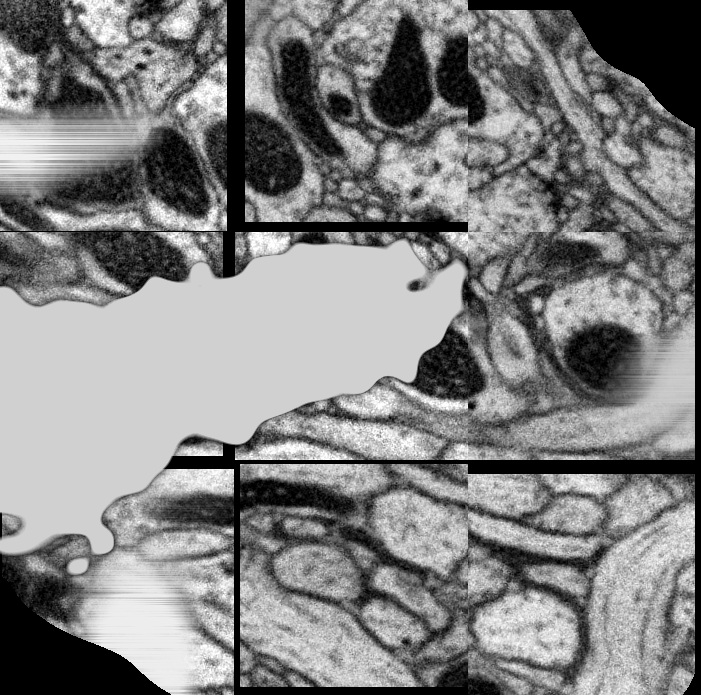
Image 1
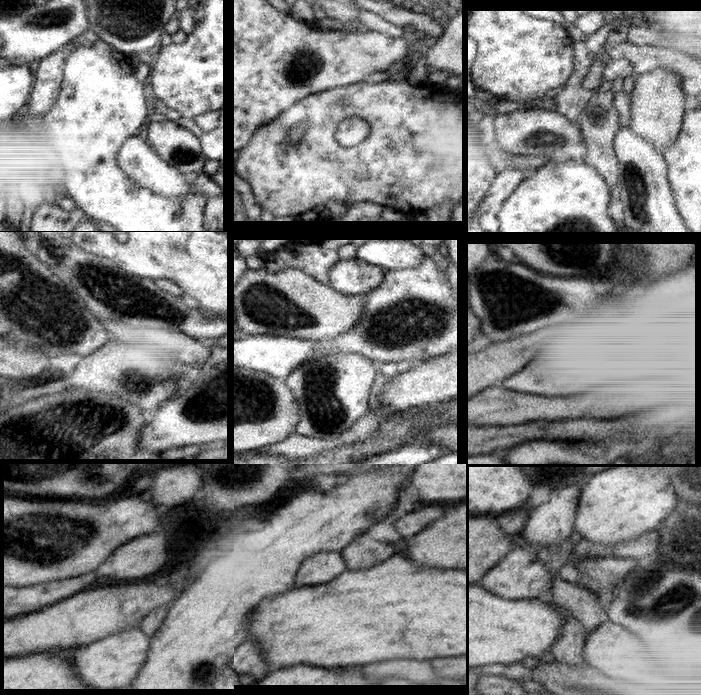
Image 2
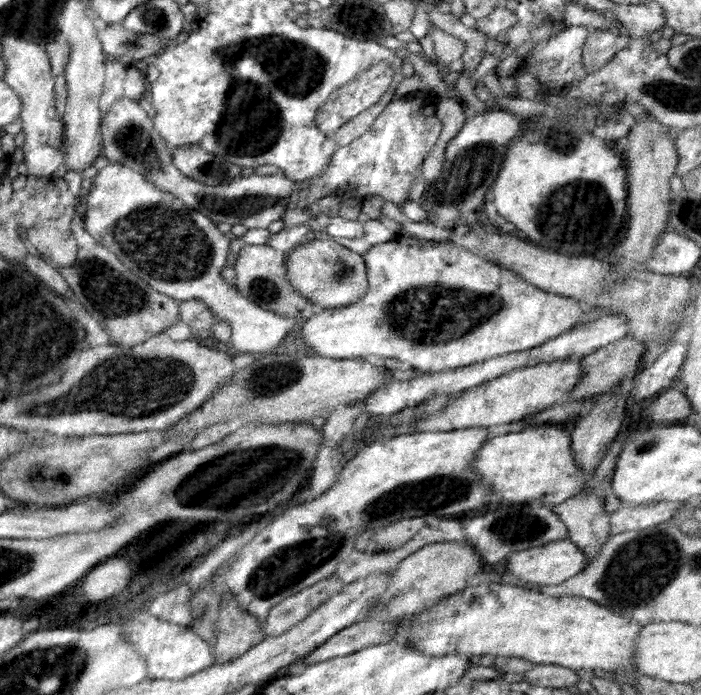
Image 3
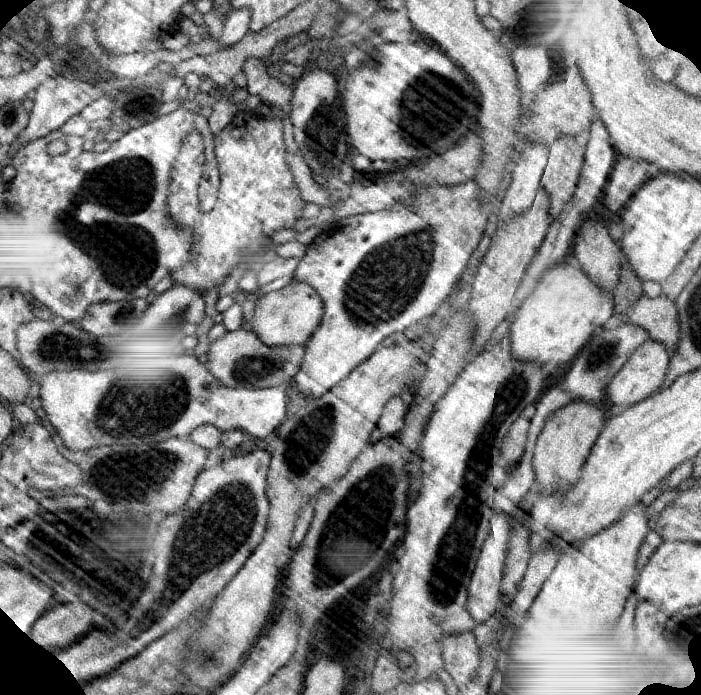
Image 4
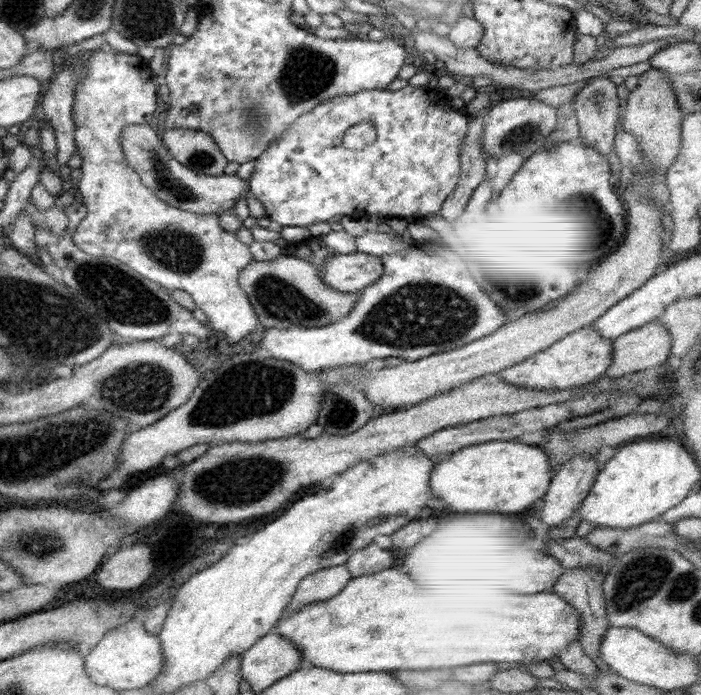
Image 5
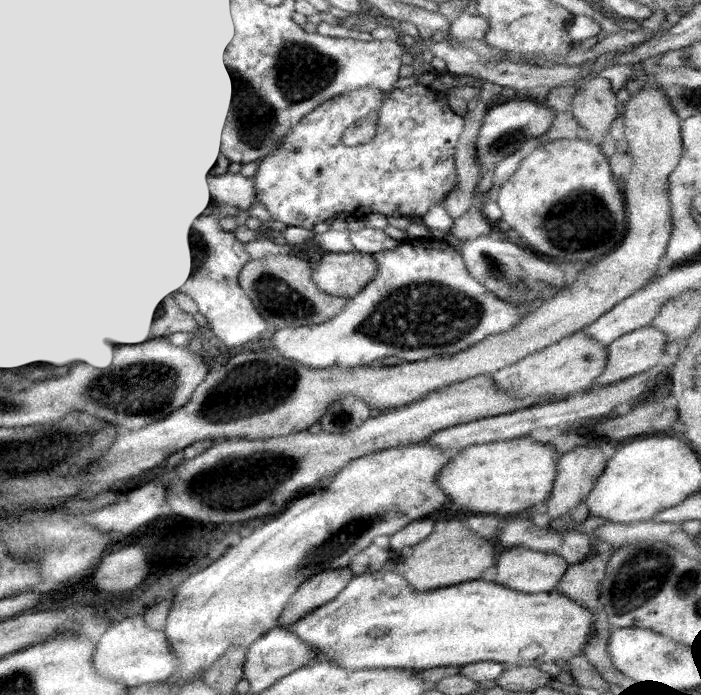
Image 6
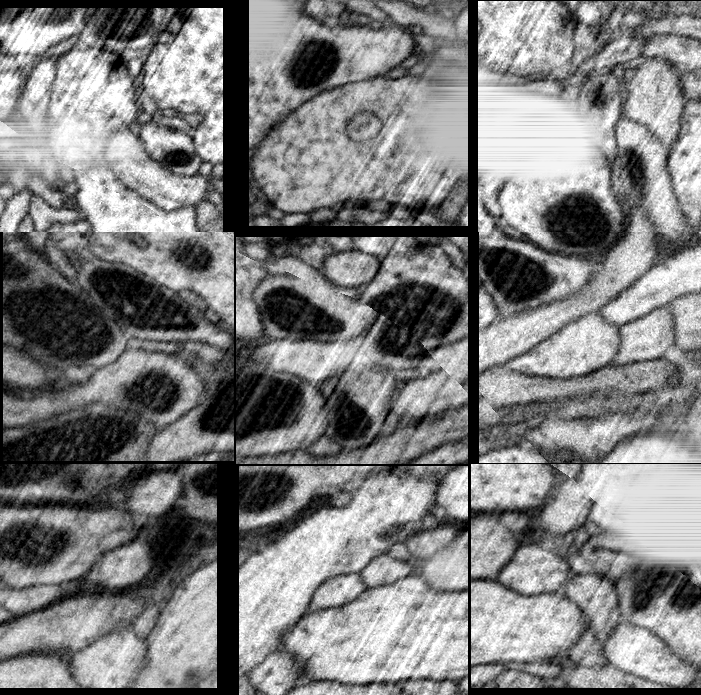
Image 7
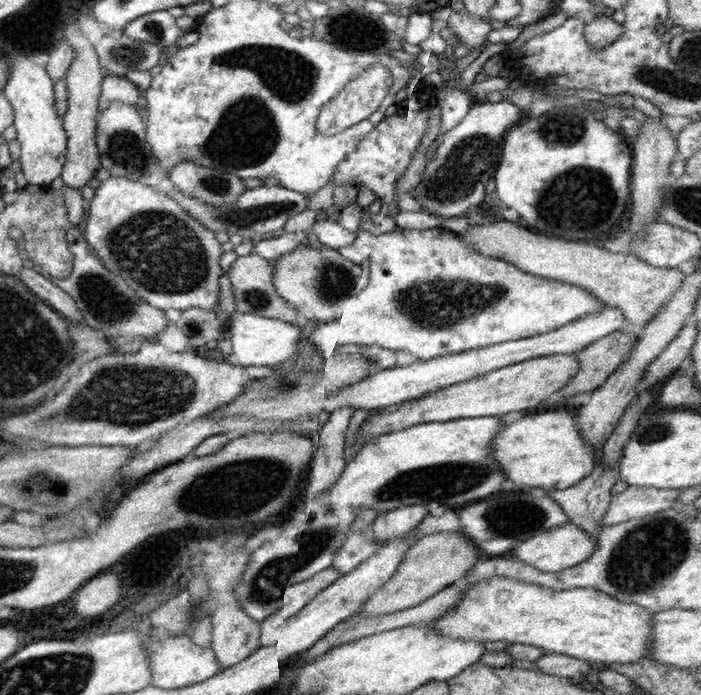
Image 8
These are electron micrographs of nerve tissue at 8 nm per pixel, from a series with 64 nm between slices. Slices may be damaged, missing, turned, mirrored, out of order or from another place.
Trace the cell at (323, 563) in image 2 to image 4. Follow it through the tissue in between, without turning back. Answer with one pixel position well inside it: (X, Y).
(490, 568)

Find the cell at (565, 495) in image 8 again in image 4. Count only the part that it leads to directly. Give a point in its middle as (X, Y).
(658, 319)

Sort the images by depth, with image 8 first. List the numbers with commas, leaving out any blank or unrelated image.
8, 3, 4, 1, 6, 5, 7, 2

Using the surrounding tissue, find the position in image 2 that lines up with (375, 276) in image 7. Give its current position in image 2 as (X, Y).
(373, 286)

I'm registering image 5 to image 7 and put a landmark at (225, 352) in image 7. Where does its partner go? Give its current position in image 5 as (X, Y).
(212, 348)

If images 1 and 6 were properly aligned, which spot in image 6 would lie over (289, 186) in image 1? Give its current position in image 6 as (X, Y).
(208, 259)

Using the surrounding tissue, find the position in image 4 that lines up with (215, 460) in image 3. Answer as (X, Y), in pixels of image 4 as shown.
(323, 532)

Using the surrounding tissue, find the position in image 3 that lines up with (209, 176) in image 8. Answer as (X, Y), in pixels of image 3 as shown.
(211, 165)

